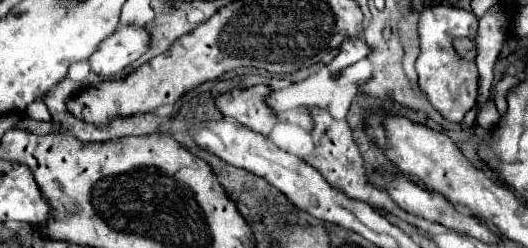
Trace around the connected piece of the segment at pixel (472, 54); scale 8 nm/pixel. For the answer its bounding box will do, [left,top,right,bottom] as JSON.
[454,38,478,62]

